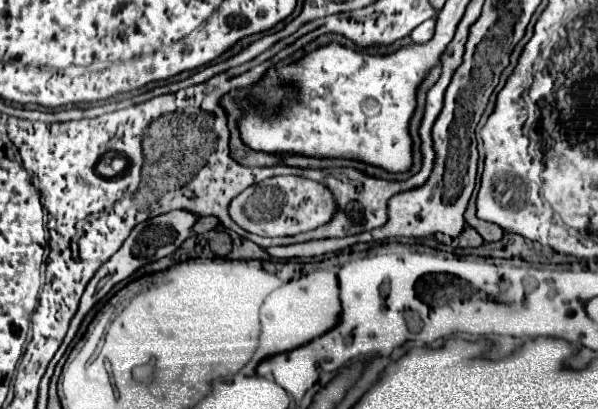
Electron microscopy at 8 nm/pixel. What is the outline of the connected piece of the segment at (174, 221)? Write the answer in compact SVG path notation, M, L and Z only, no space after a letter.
M172 210L172 212L166 212L166 214L158 214L154 218L148 218L146 222L140 222L138 226L132 228L130 236L124 240L124 244L120 246L120 250L100 266L100 270L94 274L94 278L88 282L84 294L82 294L82 300L80 300L80 306L78 306L78 312L74 314L72 322L70 322L70 330L68 330L68 338L66 340L72 340L82 318L88 314L88 310L98 302L102 300L118 282L122 282L124 278L128 278L130 274L134 274L140 266L152 262L154 258L164 258L172 252L178 250L178 246L190 236L192 232L192 226L196 224L198 216L196 214L190 214L188 210Z

